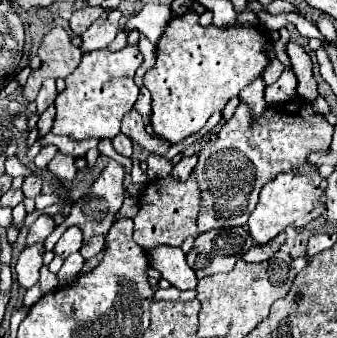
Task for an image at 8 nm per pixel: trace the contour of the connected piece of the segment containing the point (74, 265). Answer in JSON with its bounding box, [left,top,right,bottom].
[59,252,85,284]

